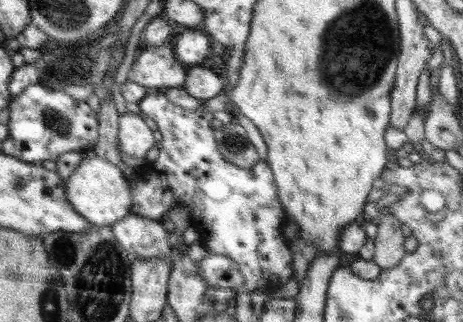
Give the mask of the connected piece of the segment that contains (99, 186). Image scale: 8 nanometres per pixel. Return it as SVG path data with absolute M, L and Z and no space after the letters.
M92 154L79 164L67 181L63 182L63 190L70 207L93 225L112 225L130 213L131 194L123 171L115 164Z

